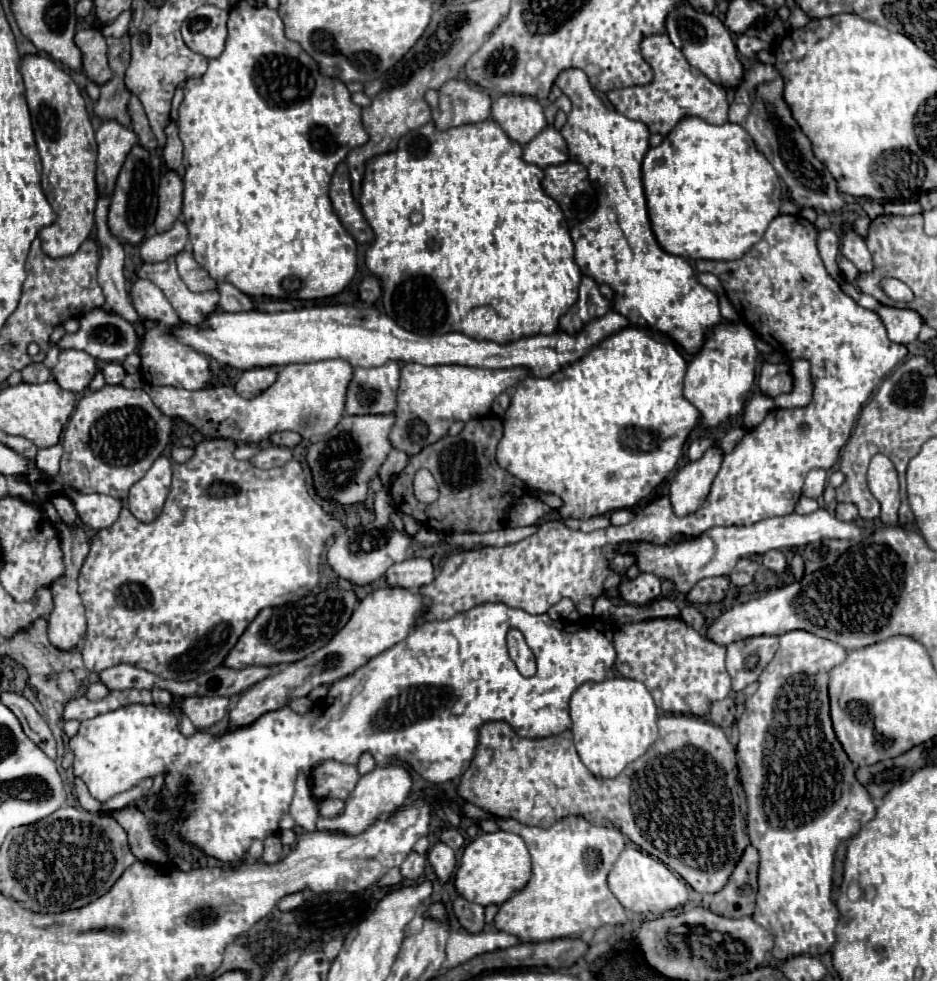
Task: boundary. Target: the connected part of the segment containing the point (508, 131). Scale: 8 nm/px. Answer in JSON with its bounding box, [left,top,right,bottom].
[492,94,548,144]

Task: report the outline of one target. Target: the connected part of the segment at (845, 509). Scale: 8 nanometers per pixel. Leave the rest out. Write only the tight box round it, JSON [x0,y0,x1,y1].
[836,504,858,522]

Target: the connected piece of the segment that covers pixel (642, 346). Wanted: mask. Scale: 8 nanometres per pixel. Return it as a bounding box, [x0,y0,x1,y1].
[496,327,698,520]

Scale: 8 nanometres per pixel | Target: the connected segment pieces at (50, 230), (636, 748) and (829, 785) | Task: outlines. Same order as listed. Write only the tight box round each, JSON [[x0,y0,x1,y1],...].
[[20,54,98,258],[570,678,658,778],[736,630,876,960]]

